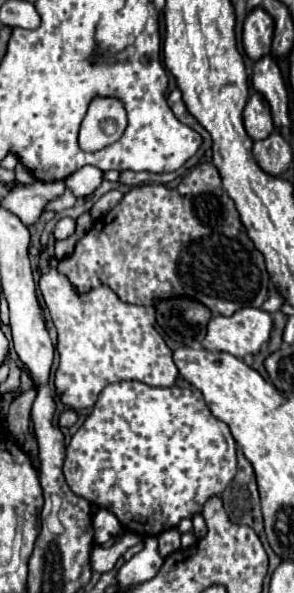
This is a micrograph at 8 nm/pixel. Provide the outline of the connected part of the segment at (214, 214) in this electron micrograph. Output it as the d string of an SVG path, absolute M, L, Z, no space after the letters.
M213 164L195 166L175 188L167 188L165 184L131 188L107 216L95 220L93 228L77 242L75 252L59 260L57 270L65 274L79 292L105 284L115 290L123 302L143 306L155 304L161 298L191 296L203 302L213 314L223 316L229 316L243 306L261 308L269 296L269 274L263 254L247 236L239 212L223 190L221 176Z

